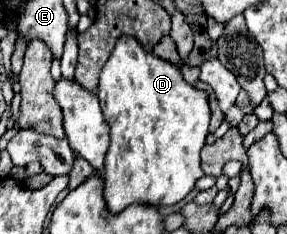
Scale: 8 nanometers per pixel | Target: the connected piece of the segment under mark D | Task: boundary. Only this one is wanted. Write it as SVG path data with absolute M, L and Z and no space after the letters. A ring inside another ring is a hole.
M123 35L119 43L115 43L115 49L105 63L97 87L97 95L101 101L101 109L105 113L105 119L111 127L111 143L109 151L105 155L105 201L111 213L123 211L131 203L143 203L143 205L175 205L179 203L195 185L199 177L203 177L199 151L205 145L205 137L209 133L209 99L207 93L201 89L195 89L183 79L183 73L179 65L173 65L151 51L143 51L141 43L137 39L131 39L131 35Z

